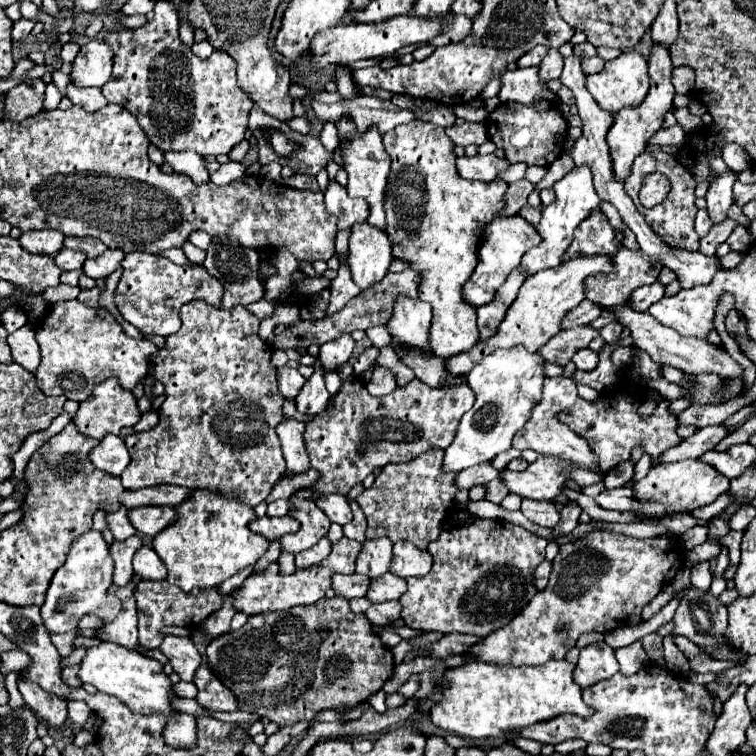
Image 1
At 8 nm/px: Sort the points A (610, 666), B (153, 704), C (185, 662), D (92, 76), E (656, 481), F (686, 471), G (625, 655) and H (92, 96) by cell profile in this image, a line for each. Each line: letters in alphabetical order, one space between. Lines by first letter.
A
B
C
D
E F
G
H

